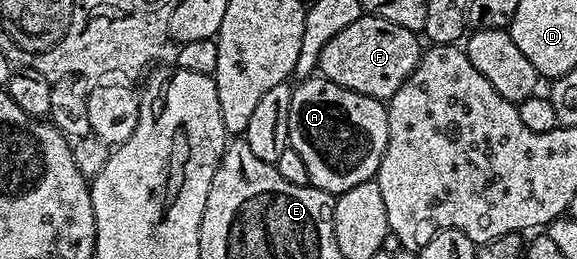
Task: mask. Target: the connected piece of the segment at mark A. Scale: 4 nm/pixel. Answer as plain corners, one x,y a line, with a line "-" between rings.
319,75
303,78
299,84
293,88
290,99
288,144
298,151
298,155
302,155
302,163
306,163
308,172
308,184
313,189
339,195
350,191
350,187
358,187
358,183
373,180
388,142
388,111
385,102
346,87
338,87
338,83
327,81

